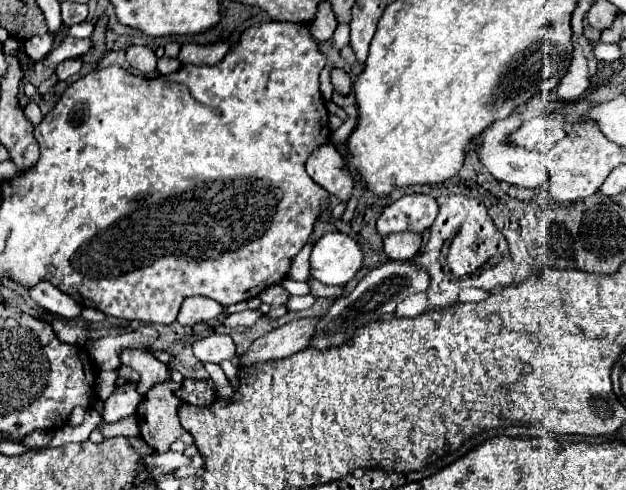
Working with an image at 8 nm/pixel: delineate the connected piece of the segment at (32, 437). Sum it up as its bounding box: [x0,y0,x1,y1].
[18,430,54,448]

